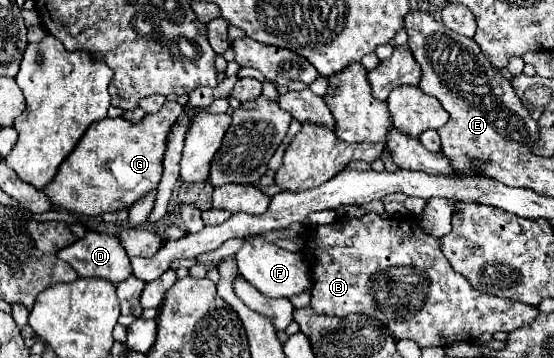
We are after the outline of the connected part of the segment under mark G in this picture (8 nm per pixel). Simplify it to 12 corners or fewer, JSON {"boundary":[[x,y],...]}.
{"boundary":[[166,101],[132,125],[92,123],[42,191],[90,217],[158,187]]}

